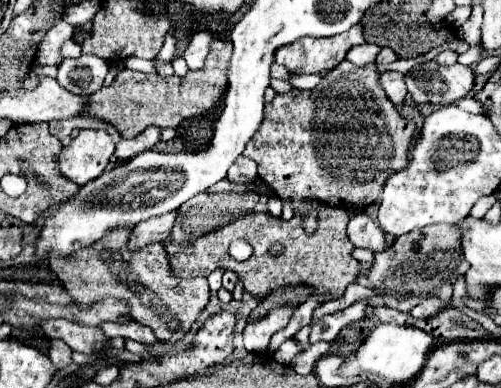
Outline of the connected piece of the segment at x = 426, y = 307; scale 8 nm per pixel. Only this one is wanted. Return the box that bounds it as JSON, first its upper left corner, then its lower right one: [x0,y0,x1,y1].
[411,296,443,320]

